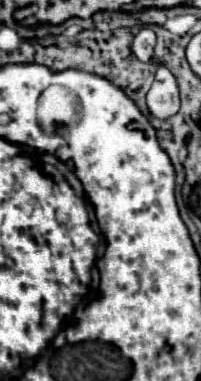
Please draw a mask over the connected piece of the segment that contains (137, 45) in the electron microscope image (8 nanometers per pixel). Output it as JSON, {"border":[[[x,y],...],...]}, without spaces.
{"border":[[[142,28],[134,42],[132,42],[132,50],[136,52],[136,56],[140,56],[140,60],[148,60],[148,56],[152,56],[152,48],[156,44],[156,34],[152,28]]]}

